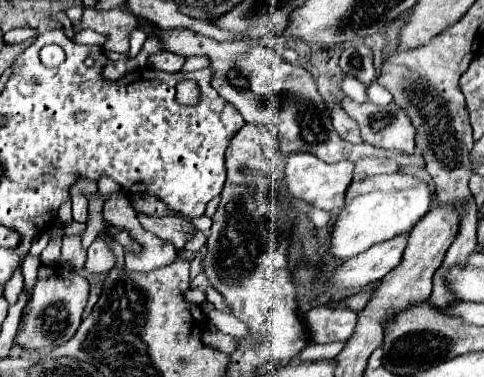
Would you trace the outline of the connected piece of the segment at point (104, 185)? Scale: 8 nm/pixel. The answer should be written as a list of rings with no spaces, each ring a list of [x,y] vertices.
[[[103,176],[97,183],[98,191],[106,200],[110,194],[118,191],[118,185],[108,176]]]

